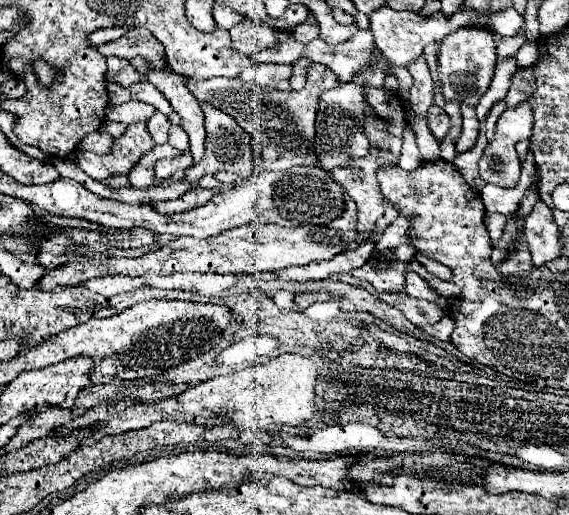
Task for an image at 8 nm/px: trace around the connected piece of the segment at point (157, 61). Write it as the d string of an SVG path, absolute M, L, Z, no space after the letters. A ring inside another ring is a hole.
M133 28L121 40L101 44L97 50L105 58L117 56L117 58L131 60L131 64L137 66L141 72L147 72L149 64L155 68L163 68L167 64L163 44L155 42L155 36L151 32L147 32L147 28ZM135 56L143 56L143 58L135 58Z

